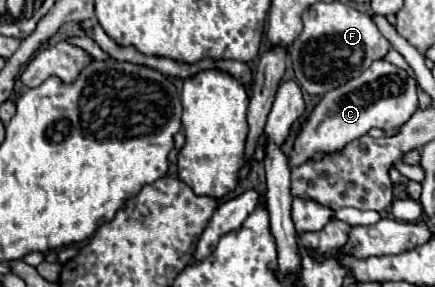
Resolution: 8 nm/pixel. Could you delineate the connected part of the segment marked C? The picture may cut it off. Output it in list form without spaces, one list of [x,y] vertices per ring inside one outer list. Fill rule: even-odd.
[[[387,60],[373,62],[359,78],[349,80],[347,84],[327,92],[311,110],[309,118],[303,122],[291,154],[289,154],[289,168],[297,168],[311,160],[317,152],[337,152],[341,146],[367,134],[371,128],[393,130],[405,124],[411,114],[417,110],[417,92],[415,80],[409,78],[401,68],[393,66]]]

